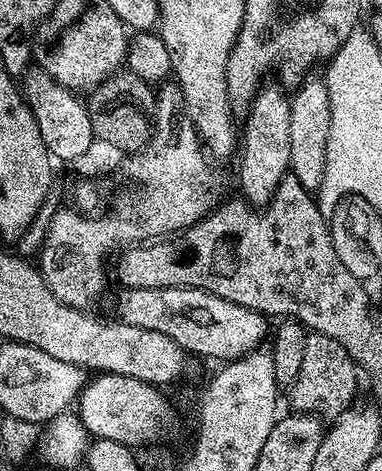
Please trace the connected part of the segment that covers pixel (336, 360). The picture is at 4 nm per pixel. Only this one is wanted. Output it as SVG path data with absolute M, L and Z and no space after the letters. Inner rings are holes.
M319 332L310 334L304 346L304 358L300 372L289 386L290 404L295 413L313 414L319 418L337 418L355 403L358 392L359 369L344 346Z

